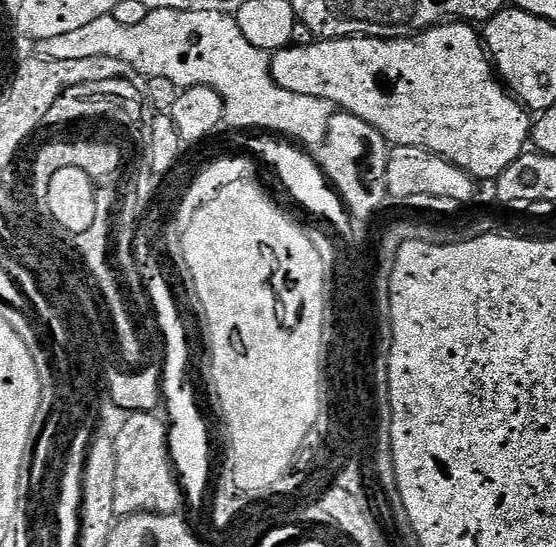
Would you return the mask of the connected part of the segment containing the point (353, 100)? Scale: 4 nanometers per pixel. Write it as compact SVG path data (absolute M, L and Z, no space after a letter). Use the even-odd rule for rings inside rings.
M446 21L437 24L435 27L427 27L424 31L406 34L404 37L350 35L347 39L321 39L320 41L311 41L315 43L305 43L302 47L297 47L298 45L284 47L275 55L275 78L278 84L289 91L294 91L300 95L328 99L330 103L339 107L341 105L340 108L371 122L390 140L396 141L398 144L423 147L427 151L432 151L436 155L443 155L446 159L452 160L457 167L464 168L479 181L484 181L484 179L493 181L498 175L502 175L507 169L507 165L511 165L511 161L518 159L526 150L531 139L531 118L529 119L530 112L523 106L520 98L513 96L512 99L505 92L505 89L507 90L506 84L495 74L494 64L487 54L487 47L482 36L479 34L478 28L476 31L473 27L476 26L469 21Z

